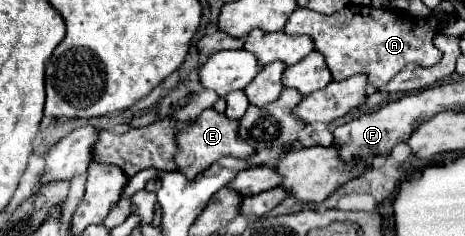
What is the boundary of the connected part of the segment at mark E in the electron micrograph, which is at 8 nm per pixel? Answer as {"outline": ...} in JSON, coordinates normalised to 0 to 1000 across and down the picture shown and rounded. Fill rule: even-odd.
{"outline":[[[441,462],[424,504],[419,521],[394,555],[385,581],[381,581],[381,606],[385,606],[385,648],[376,665],[381,699],[385,699],[385,725],[398,733],[402,750],[415,750],[441,716],[449,716],[467,674],[475,665],[510,665],[510,674],[531,674],[535,657],[548,648],[548,631],[523,597],[514,581],[514,513],[497,513],[488,504],[484,487],[467,479],[462,462]]]}

